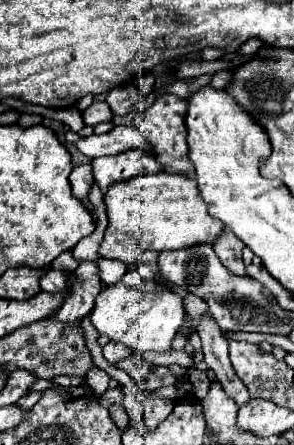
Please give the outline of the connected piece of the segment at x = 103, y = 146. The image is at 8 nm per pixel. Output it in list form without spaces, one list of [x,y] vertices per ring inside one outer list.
[[[115,126],[111,132],[107,134],[91,134],[83,140],[77,142],[79,152],[83,152],[85,156],[97,158],[97,156],[109,156],[109,154],[119,154],[125,150],[133,150],[133,148],[141,148],[145,152],[151,152],[151,144],[145,142],[139,136],[139,130],[131,128],[131,126]]]

